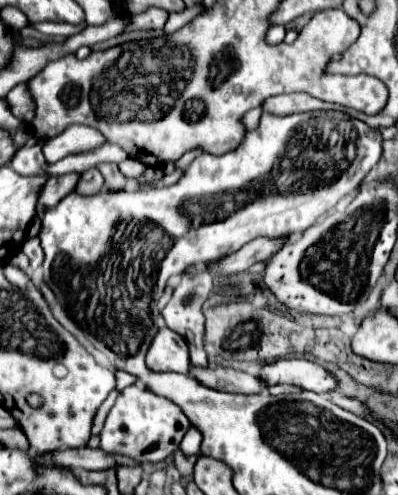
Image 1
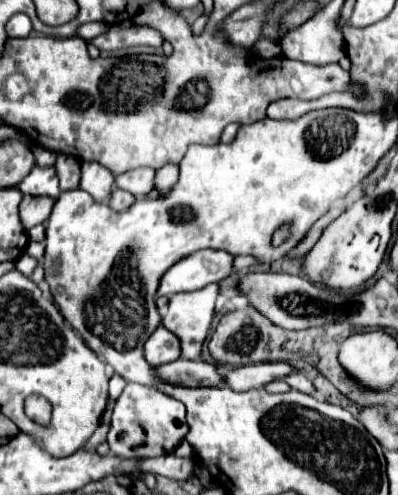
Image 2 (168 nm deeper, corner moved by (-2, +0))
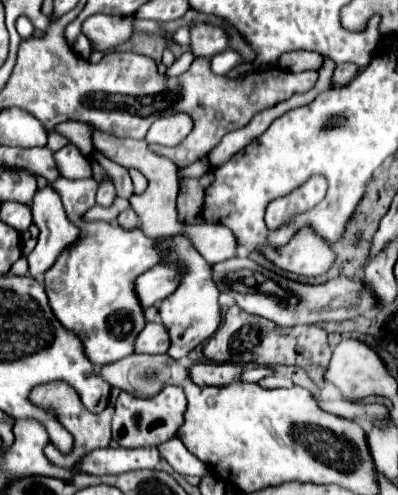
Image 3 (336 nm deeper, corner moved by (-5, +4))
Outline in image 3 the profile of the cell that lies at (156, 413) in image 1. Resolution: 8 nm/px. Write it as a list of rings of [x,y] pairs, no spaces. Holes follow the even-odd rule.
[[[163,388],[153,398],[139,398],[129,392],[121,392],[115,402],[115,416],[113,416],[113,440],[119,442],[123,448],[141,448],[141,446],[159,446],[173,436],[183,424],[183,414],[187,408],[187,400],[183,388]]]

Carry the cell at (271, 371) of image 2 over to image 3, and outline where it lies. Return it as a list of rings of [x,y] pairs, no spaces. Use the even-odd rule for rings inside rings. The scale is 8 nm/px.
[[[197,364],[191,368],[197,386],[227,386],[239,380],[243,366],[237,364]]]

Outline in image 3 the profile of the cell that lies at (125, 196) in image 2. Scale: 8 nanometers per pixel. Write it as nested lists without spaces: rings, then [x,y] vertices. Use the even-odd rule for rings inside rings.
[[[127,208],[119,214],[117,222],[123,226],[123,228],[137,228],[139,226],[139,220],[137,220],[137,214],[133,212],[133,208]]]

